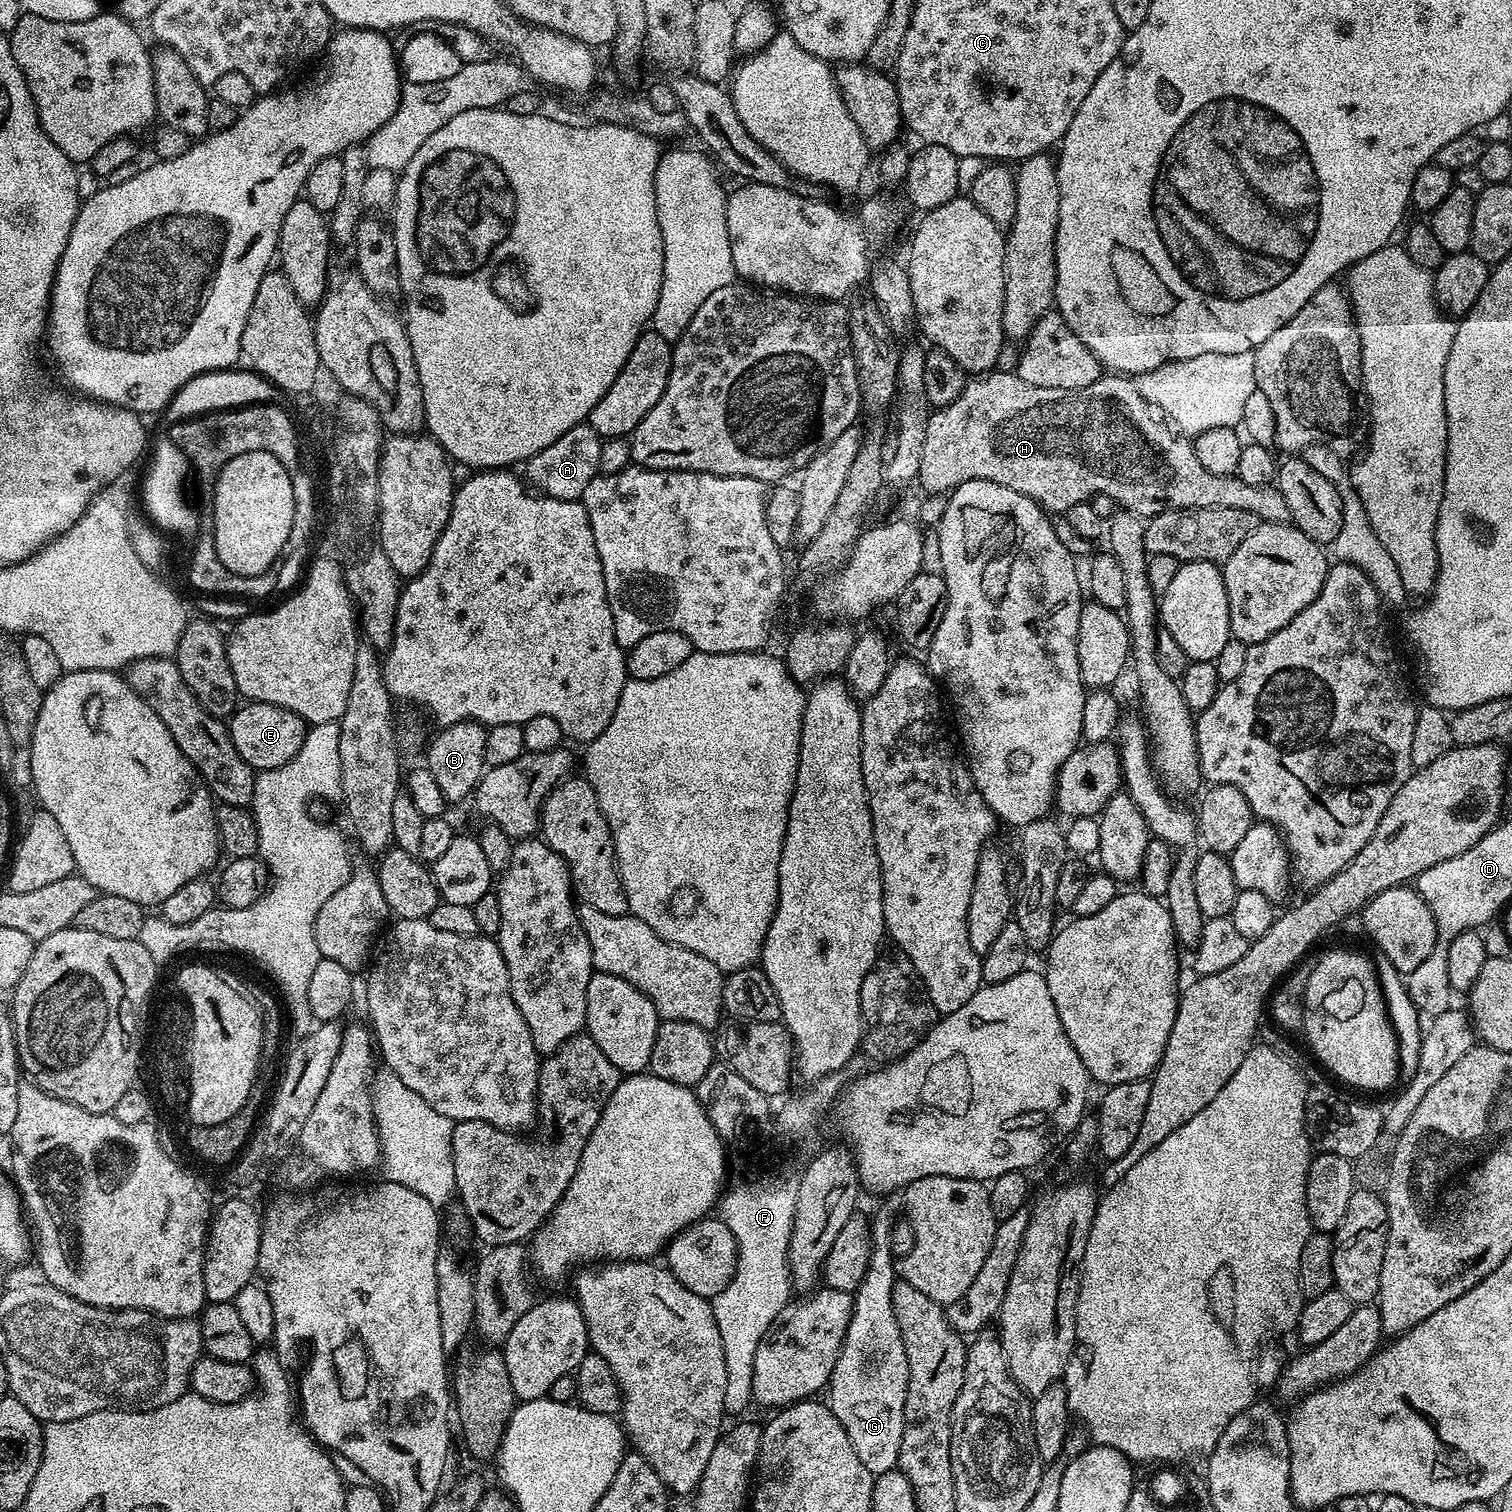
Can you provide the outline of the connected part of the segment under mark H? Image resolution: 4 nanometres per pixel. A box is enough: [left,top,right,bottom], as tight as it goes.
[918,370,1292,524]

